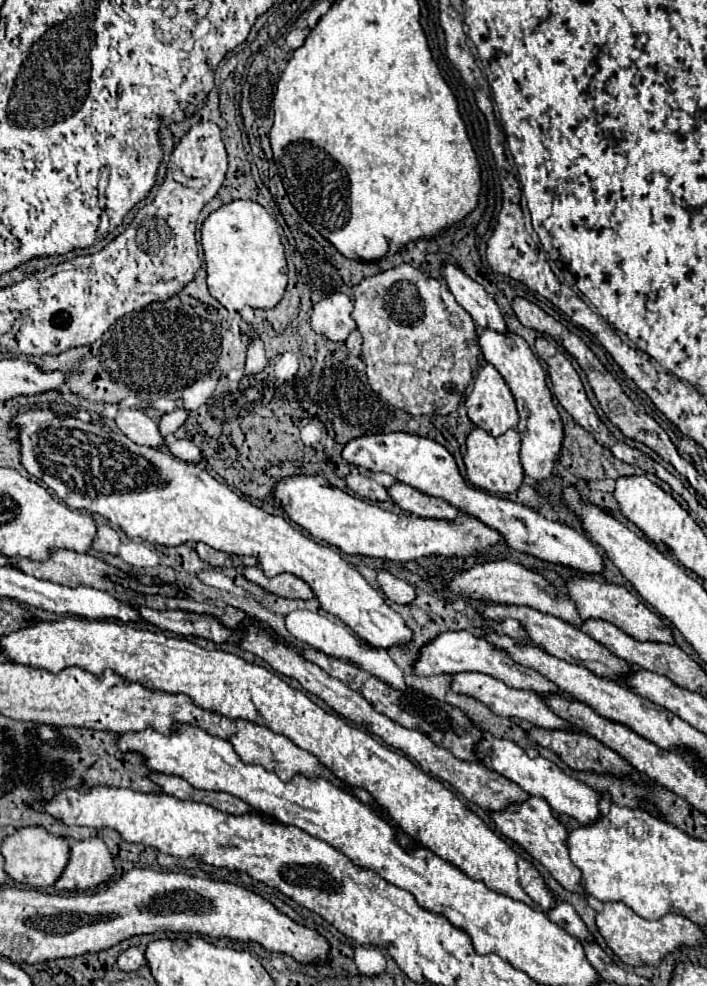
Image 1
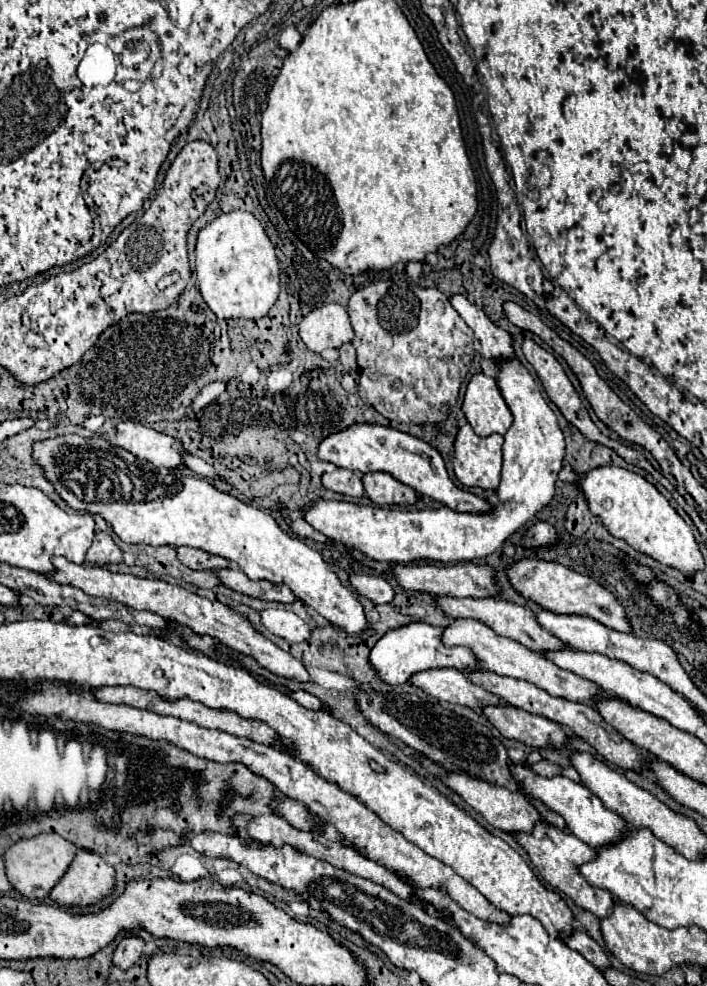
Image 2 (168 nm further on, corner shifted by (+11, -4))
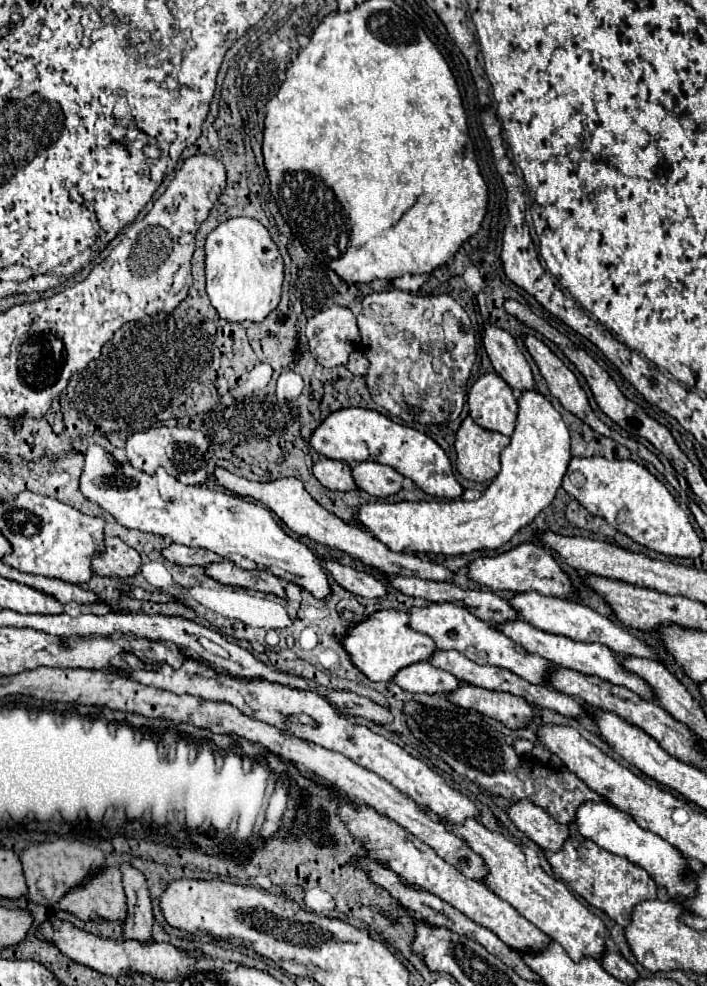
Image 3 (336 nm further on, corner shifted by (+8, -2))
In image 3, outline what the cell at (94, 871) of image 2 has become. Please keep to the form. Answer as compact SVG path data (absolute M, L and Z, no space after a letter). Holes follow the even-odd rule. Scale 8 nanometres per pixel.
M104 867L98 875L66 893L60 901L60 909L76 915L82 921L124 921L126 897L118 867Z

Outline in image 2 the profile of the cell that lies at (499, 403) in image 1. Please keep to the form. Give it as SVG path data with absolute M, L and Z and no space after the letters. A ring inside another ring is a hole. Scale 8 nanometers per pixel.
M483 373L471 377L463 399L463 413L479 437L493 433L505 435L513 421L495 379Z

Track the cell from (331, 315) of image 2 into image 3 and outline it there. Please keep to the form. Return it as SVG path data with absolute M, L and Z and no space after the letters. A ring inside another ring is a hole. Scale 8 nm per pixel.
M330 307L308 319L306 337L310 353L324 367L346 365L350 351L360 343L356 317L346 307Z

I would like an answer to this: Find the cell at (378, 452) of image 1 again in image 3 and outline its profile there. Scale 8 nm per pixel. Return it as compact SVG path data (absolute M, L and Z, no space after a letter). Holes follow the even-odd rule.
M346 407L342 411L332 411L312 433L310 445L328 459L360 463L376 461L396 469L400 475L412 479L424 493L440 499L458 499L462 487L452 475L452 463L442 447L428 435L400 425L374 409Z

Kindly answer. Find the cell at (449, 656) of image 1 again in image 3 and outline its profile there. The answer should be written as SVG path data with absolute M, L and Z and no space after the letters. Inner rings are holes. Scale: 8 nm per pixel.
M376 611L370 619L356 623L342 635L342 647L350 655L352 663L370 679L370 681L390 681L402 667L426 661L436 651L434 641L428 635L416 633L408 627L408 613L404 611Z

